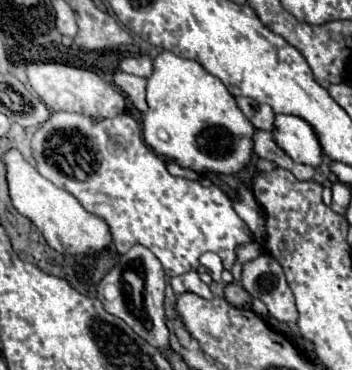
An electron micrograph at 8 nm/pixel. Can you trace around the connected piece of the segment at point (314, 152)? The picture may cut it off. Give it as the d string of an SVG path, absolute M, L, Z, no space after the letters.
M278 114L274 120L274 140L278 146L298 164L310 164L320 166L322 162L322 148L316 140L316 132L312 126L298 118L298 116L286 116Z

